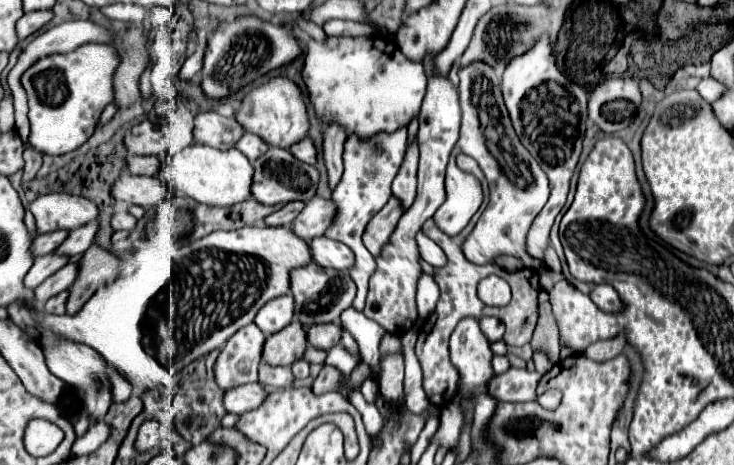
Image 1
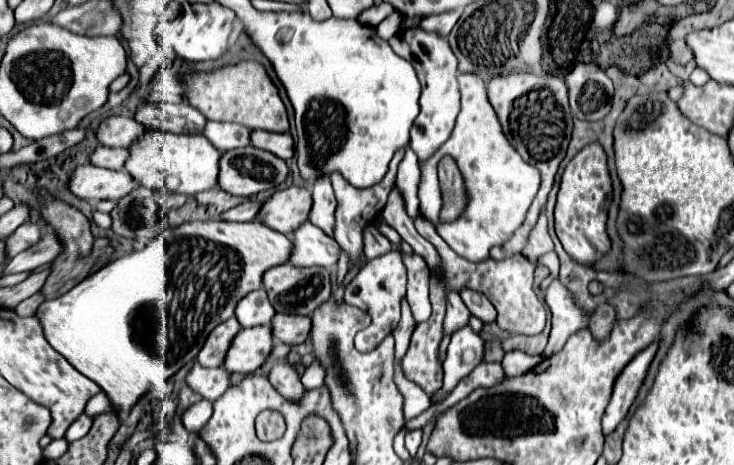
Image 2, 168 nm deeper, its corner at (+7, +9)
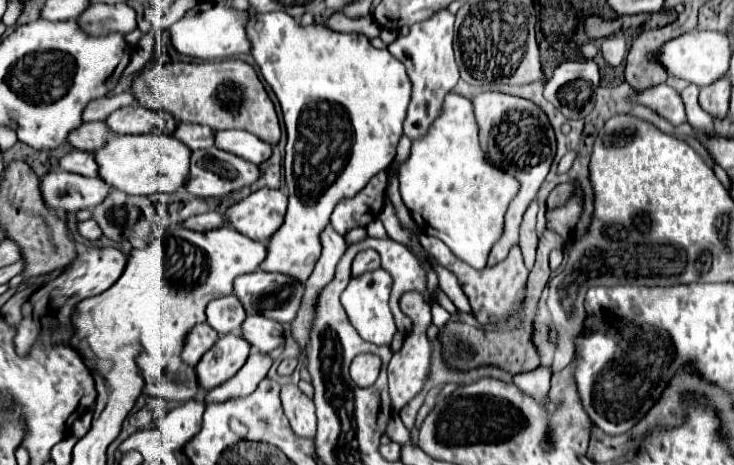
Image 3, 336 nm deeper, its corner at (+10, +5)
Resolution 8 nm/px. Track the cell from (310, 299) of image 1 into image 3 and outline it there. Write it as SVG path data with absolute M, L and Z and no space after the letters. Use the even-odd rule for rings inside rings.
M256 270L252 274L242 274L240 278L236 278L232 286L232 294L240 300L246 314L262 314L264 318L272 318L280 324L288 324L296 318L296 312L304 294L304 284L284 274L270 274L270 272Z

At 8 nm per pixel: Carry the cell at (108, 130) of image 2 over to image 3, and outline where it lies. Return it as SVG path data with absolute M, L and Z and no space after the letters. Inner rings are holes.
M88 122L88 124L80 124L80 128L72 130L72 134L68 134L68 142L76 150L96 152L98 148L102 148L106 144L110 134L112 132L108 130L108 126L104 126L104 122Z

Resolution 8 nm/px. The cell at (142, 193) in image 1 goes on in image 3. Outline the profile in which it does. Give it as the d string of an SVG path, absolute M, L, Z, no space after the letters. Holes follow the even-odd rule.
M54 170L54 172L48 172L40 178L40 192L42 192L44 204L50 210L64 208L66 212L78 212L78 210L92 208L92 206L100 204L108 196L108 186L100 178L84 178L78 174L64 172L64 170Z

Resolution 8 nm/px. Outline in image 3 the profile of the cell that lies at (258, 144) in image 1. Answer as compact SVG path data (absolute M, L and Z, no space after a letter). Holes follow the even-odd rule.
M178 122L176 130L174 130L174 138L180 138L180 142L188 144L188 148L192 148L192 150L214 146L214 130L208 126L202 126L202 124Z

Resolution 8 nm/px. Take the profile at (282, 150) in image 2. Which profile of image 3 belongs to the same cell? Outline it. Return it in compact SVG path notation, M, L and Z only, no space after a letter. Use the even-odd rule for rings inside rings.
M218 130L214 138L214 146L220 150L228 150L248 162L262 164L270 158L272 146L262 142L260 138L244 132L244 130Z

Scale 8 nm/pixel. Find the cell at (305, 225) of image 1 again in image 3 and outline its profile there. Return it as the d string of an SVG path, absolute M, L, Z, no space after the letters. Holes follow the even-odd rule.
M260 188L224 210L224 226L256 242L268 244L276 228L284 222L286 204L288 198L282 190Z

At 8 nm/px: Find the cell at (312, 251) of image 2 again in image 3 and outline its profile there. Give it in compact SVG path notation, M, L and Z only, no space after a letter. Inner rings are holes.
M284 12L254 14L248 24L252 56L260 66L264 80L274 90L288 134L284 156L284 178L288 186L288 210L284 224L268 242L268 258L260 264L264 272L280 272L306 282L320 258L320 234L330 222L330 214L340 198L356 196L372 176L390 168L396 146L402 136L406 108L410 104L412 84L406 68L386 48L378 50L364 34L334 32L326 26L300 26Z

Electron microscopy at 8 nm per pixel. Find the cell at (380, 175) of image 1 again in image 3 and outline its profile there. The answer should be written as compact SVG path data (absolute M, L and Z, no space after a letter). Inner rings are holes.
M380 172L354 198L340 200L330 218L332 228L340 236L346 236L346 232L350 232L352 228L368 226L372 220L376 220L384 206L384 188L386 172Z

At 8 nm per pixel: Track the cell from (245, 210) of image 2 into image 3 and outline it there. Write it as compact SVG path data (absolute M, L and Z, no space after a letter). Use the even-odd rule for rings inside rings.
M208 212L208 214L200 214L200 216L192 216L188 228L204 232L204 230L214 230L224 226L224 216L222 212Z

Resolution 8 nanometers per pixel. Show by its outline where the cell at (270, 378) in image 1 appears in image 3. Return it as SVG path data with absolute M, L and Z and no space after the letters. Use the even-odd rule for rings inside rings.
M284 384L280 398L282 398L284 414L288 416L296 436L314 440L316 436L314 402L308 396L304 396L296 384Z

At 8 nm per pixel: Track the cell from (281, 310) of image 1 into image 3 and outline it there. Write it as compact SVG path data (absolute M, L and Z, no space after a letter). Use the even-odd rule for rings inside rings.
M224 296L208 302L206 306L206 322L220 334L238 334L240 324L244 322L246 314L240 302L234 296Z

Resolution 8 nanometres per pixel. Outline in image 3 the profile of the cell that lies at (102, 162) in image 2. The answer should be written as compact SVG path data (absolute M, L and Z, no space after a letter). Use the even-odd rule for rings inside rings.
M72 150L66 156L62 156L58 166L66 172L72 172L84 178L98 178L98 165L94 162L94 156L88 152Z

